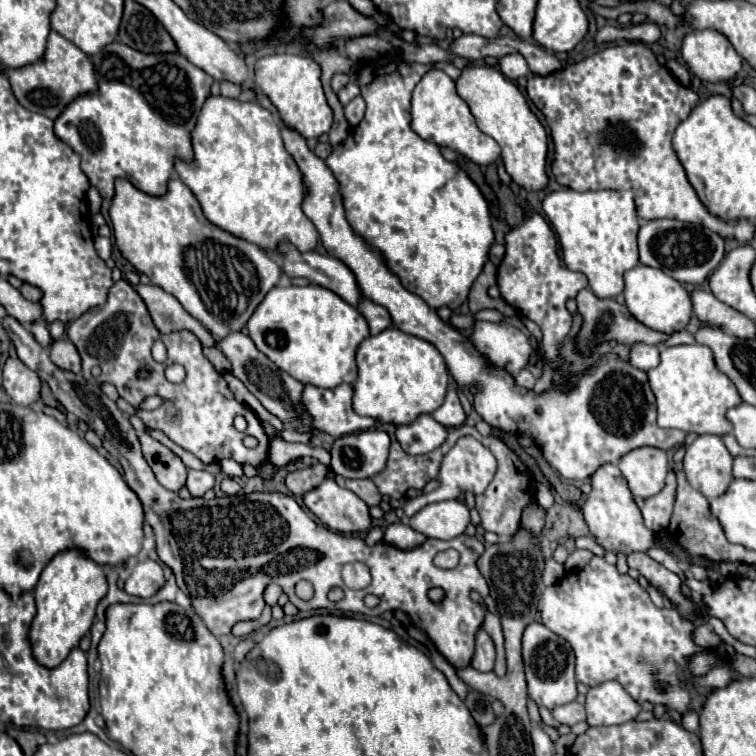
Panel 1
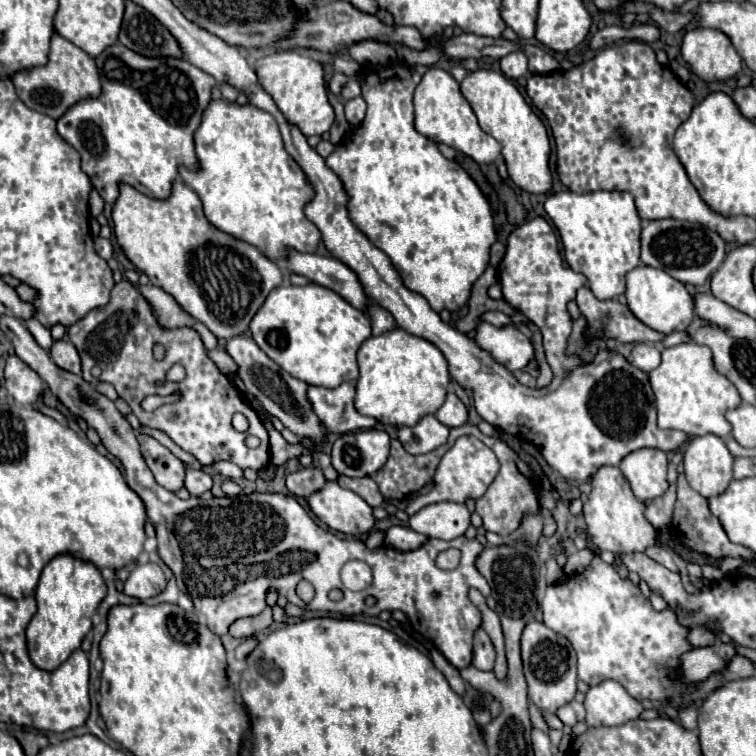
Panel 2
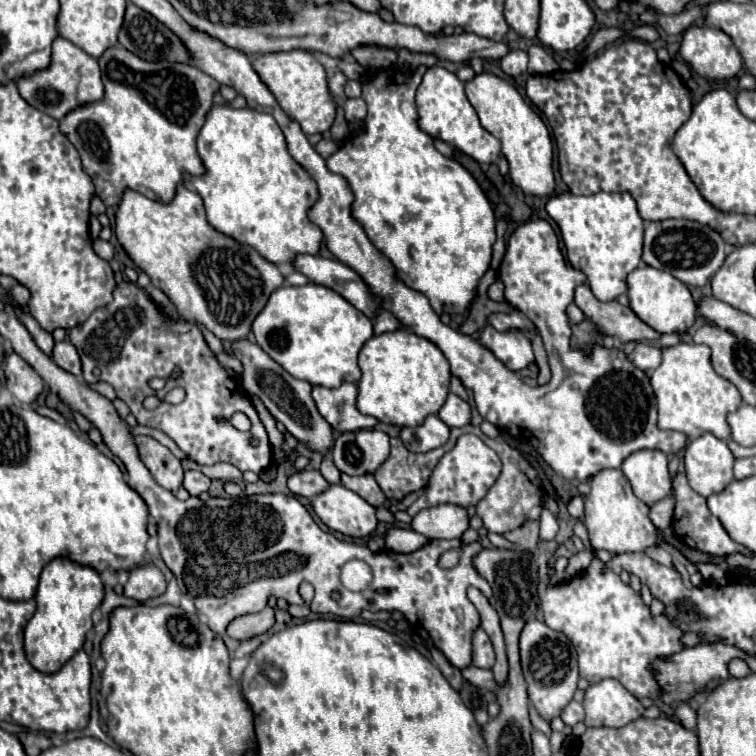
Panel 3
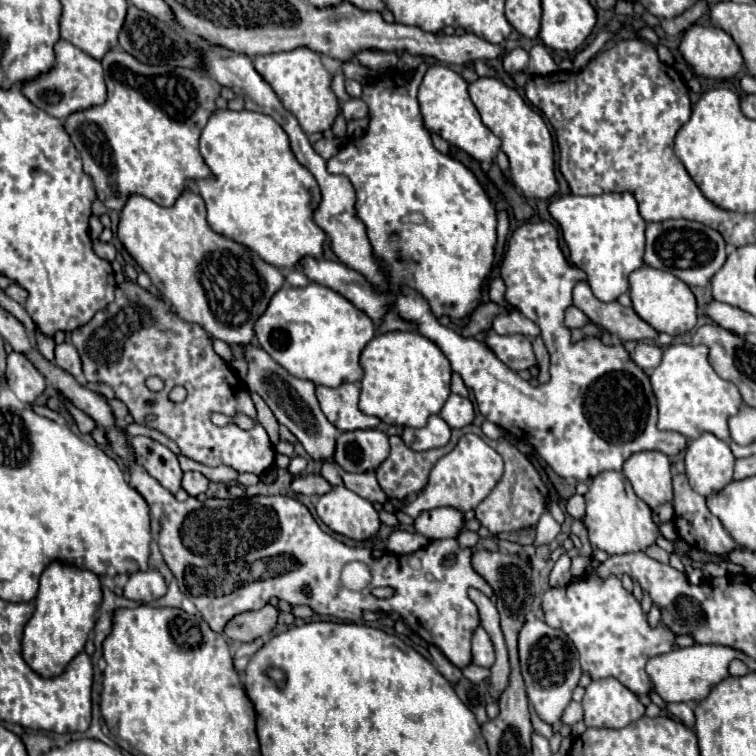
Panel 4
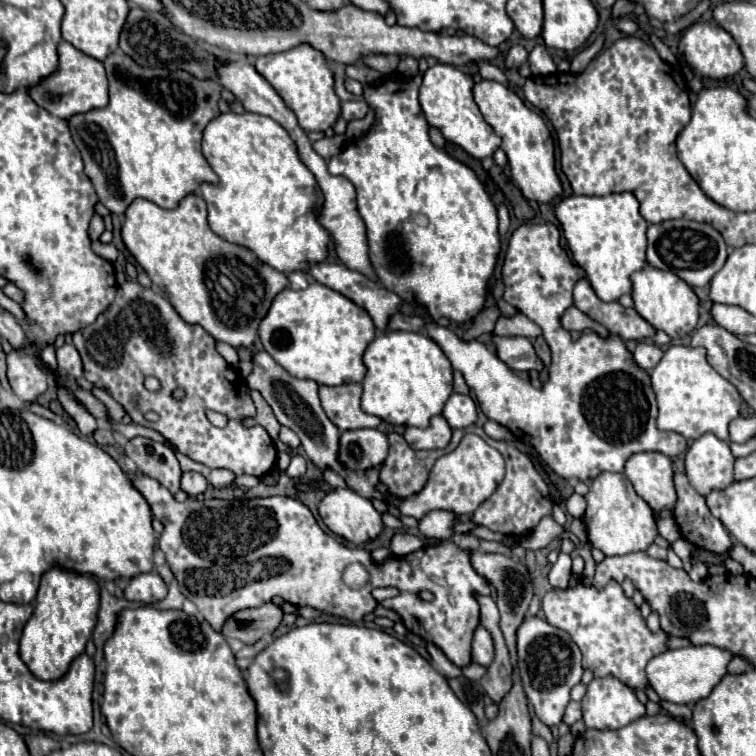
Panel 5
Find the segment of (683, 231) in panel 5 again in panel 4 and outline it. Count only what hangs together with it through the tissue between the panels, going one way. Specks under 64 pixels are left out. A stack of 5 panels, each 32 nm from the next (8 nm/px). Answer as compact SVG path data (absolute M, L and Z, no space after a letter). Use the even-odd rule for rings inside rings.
M664 220L648 224L644 262L652 268L666 270L688 286L706 286L726 262L726 242L714 228L692 220Z

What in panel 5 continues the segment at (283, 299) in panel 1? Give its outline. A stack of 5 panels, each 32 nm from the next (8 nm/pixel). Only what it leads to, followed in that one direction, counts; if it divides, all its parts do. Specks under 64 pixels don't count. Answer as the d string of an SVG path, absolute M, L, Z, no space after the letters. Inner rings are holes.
M312 282L306 290L284 288L274 298L268 316L260 322L260 340L264 344L264 350L282 368L286 368L296 378L310 378L326 386L362 382L366 376L366 366L362 362L362 356L374 338L376 338L376 326L368 316L368 312L358 304L354 304L352 300L348 300L346 296L340 296L340 292L320 282Z

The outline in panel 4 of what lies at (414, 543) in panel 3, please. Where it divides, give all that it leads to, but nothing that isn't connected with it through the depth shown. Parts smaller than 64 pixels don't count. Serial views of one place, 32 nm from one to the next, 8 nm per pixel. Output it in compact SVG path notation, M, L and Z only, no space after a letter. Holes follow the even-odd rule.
M394 530L392 536L388 538L388 552L392 554L412 554L420 548L424 548L424 544L428 544L428 538L424 538L422 534L416 532L404 532L404 530Z

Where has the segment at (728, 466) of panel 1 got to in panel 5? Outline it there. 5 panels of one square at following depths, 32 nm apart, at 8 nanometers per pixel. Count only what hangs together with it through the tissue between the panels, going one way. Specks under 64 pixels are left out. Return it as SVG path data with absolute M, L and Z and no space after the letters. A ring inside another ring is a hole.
M714 434L700 436L686 452L686 476L702 496L712 490L728 488L734 482L732 466L734 456L728 442L716 438Z

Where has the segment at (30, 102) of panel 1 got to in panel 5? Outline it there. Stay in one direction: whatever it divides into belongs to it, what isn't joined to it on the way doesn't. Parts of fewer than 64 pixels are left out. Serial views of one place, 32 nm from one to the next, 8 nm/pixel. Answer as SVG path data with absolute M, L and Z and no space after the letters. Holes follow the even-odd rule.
M60 42L58 56L60 56L58 72L54 72L52 76L42 80L38 86L34 86L28 92L34 98L34 102L40 104L42 108L46 108L50 114L64 118L64 120L68 120L76 114L96 110L96 108L106 108L110 96L108 96L108 78L106 78L106 70L104 70L102 62L92 56L82 54L68 42Z

